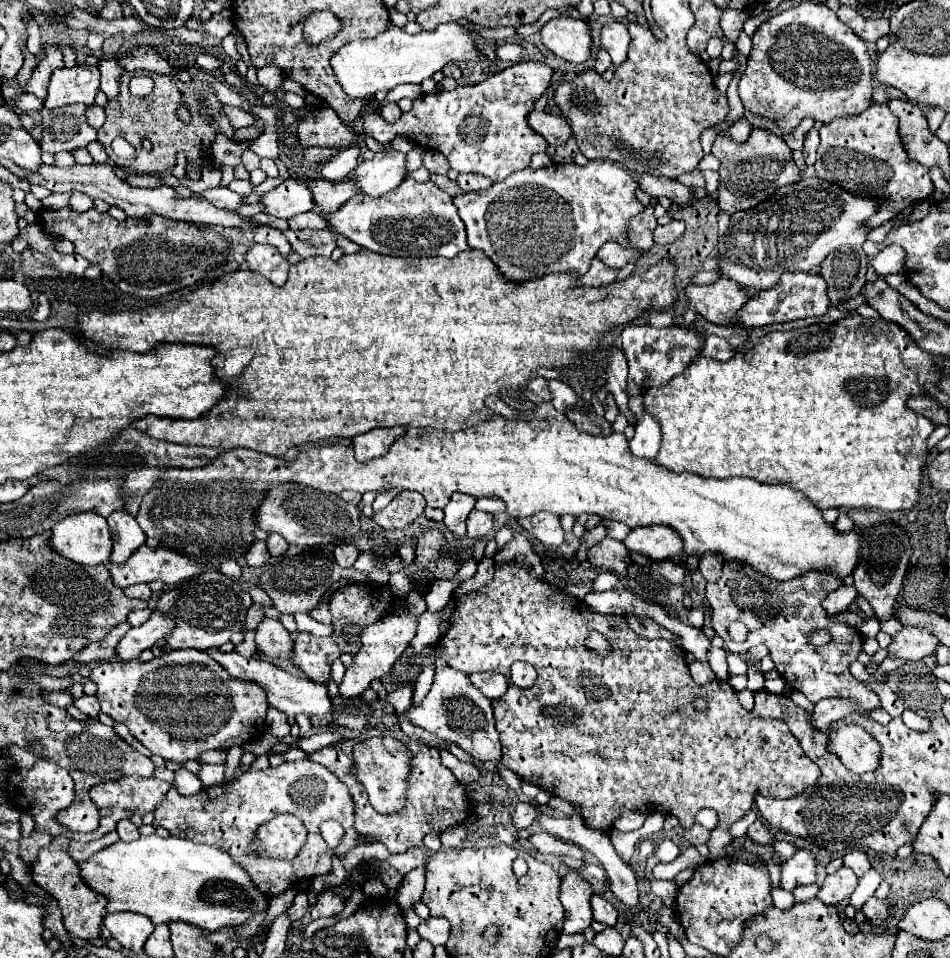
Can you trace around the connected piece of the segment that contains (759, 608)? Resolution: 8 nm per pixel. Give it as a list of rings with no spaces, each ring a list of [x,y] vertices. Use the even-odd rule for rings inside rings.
[[[729,561],[723,567],[721,579],[715,583],[707,583],[711,625],[715,633],[725,641],[725,649],[737,655],[745,653],[749,647],[755,647],[757,643],[767,645],[769,657],[773,659],[779,675],[793,689],[801,691],[811,703],[817,703],[823,697],[841,695],[845,699],[861,703],[861,709],[873,709],[879,707],[879,695],[849,673],[849,665],[863,651],[863,635],[849,623],[837,621],[821,605],[821,599],[825,599],[829,591],[835,591],[841,585],[843,581],[835,573],[823,575],[821,571],[809,571],[791,581],[777,581],[765,573],[755,571],[747,563]],[[729,619],[739,619],[749,629],[749,639],[737,647],[729,645]],[[817,629],[829,631],[831,641],[821,647],[811,645],[809,639]]]

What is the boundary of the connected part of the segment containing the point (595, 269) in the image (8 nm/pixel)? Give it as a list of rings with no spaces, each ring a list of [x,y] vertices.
[[[595,257],[591,263],[591,269],[581,277],[581,283],[583,285],[605,285],[605,283],[615,281],[617,273],[619,269],[611,269],[599,257]]]

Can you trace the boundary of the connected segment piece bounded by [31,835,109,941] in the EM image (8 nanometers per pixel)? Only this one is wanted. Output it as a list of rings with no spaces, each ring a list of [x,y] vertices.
[[[59,835],[47,847],[43,847],[37,855],[37,861],[31,865],[31,875],[33,875],[33,881],[59,903],[59,909],[63,913],[63,925],[71,935],[85,941],[99,939],[105,907],[109,899],[105,895],[97,895],[97,891],[93,891],[85,883],[85,879],[81,877],[79,865],[69,855],[69,841],[71,841],[69,837]]]

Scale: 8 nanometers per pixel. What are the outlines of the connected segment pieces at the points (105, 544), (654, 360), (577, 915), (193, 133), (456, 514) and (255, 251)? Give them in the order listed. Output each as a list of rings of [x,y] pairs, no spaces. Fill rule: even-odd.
[[[97,513],[69,515],[53,527],[51,547],[81,565],[107,563],[111,555],[107,519]]]
[[[627,325],[621,333],[621,341],[629,365],[629,377],[627,377],[629,395],[639,395],[645,393],[649,387],[661,387],[669,383],[669,379],[687,369],[687,365],[701,353],[703,347],[697,341],[693,329],[677,325],[665,329],[657,329],[653,325]]]
[[[567,873],[561,881],[561,903],[565,909],[565,921],[563,921],[563,933],[575,935],[583,933],[591,921],[591,885],[577,873]]]
[[[123,71],[121,75],[121,83],[125,89],[119,89],[119,97],[115,101],[109,101],[107,107],[105,107],[106,119],[103,127],[99,129],[99,137],[97,141],[105,147],[109,159],[119,165],[119,167],[125,167],[125,169],[135,169],[137,173],[147,173],[147,175],[157,175],[157,173],[163,173],[163,171],[169,171],[175,167],[175,155],[179,151],[183,151],[187,155],[187,159],[193,159],[193,157],[203,157],[207,159],[209,157],[209,147],[211,147],[211,141],[215,139],[217,133],[225,133],[229,137],[233,137],[233,127],[229,125],[229,121],[221,115],[221,103],[217,101],[213,90],[204,83],[204,97],[201,101],[200,92],[197,92],[199,85],[197,83],[183,83],[177,75],[157,75],[157,73],[147,73],[147,71]],[[137,75],[149,75],[153,81],[155,81],[155,87],[153,91],[147,95],[147,97],[133,97],[129,93],[129,81]],[[181,103],[187,103],[189,111],[191,111],[191,123],[181,123],[177,117],[175,117],[175,111]],[[201,107],[205,107],[209,113],[213,113],[213,123],[209,123],[207,119],[203,119],[201,115]],[[115,137],[123,137],[127,139],[135,149],[137,149],[137,157],[131,159],[131,161],[123,161],[119,159],[113,149],[111,149],[111,141]],[[141,139],[149,139],[153,143],[153,149],[151,151],[145,151],[141,147]]]
[[[453,493],[453,495],[451,495],[451,501],[449,501],[447,507],[443,509],[443,511],[445,511],[443,523],[445,523],[457,537],[463,537],[463,535],[465,535],[465,519],[467,519],[467,515],[473,511],[475,501],[477,501],[475,497],[469,497],[469,495],[463,495],[463,493]]]
[[[253,245],[247,251],[247,265],[249,269],[265,275],[271,283],[283,285],[289,273],[291,263],[271,245]]]

